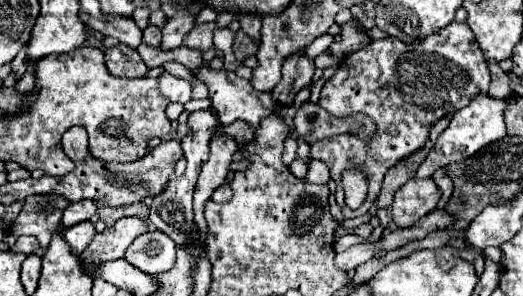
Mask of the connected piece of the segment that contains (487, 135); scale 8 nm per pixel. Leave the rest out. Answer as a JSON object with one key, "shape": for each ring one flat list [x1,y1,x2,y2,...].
{"shape":[[487,93,477,95,467,107,459,109,453,119,451,125,447,127,447,131,443,131,443,135,439,135,439,139,435,141,431,153,427,155,427,159,423,161,423,165,417,169,415,177,419,179,427,179,431,177,437,169,449,165,449,163,459,163,471,155,475,155,479,149,483,149,489,143,495,143,499,139,503,139,505,133,505,121,503,121,503,111,507,107,507,99,495,99]]}

